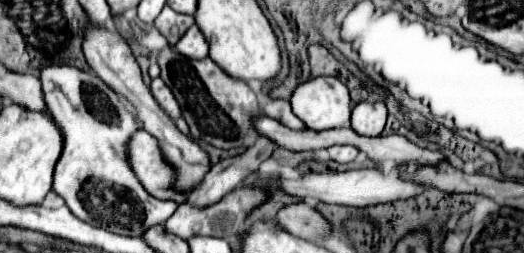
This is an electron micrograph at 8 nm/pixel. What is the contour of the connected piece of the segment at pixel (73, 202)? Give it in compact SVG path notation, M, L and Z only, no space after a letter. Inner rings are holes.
M52 65L40 73L50 115L64 135L64 149L54 169L54 191L82 221L106 231L142 237L148 227L162 225L176 209L176 201L154 199L134 177L126 161L126 141L138 129L134 115L106 83L70 65Z

